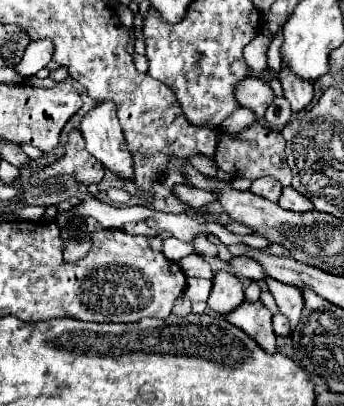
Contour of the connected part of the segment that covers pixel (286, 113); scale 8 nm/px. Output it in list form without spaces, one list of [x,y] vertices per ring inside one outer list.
[[[275,97],[275,101],[265,111],[265,121],[271,127],[283,127],[283,125],[289,123],[289,119],[291,119],[289,103],[283,97]]]

